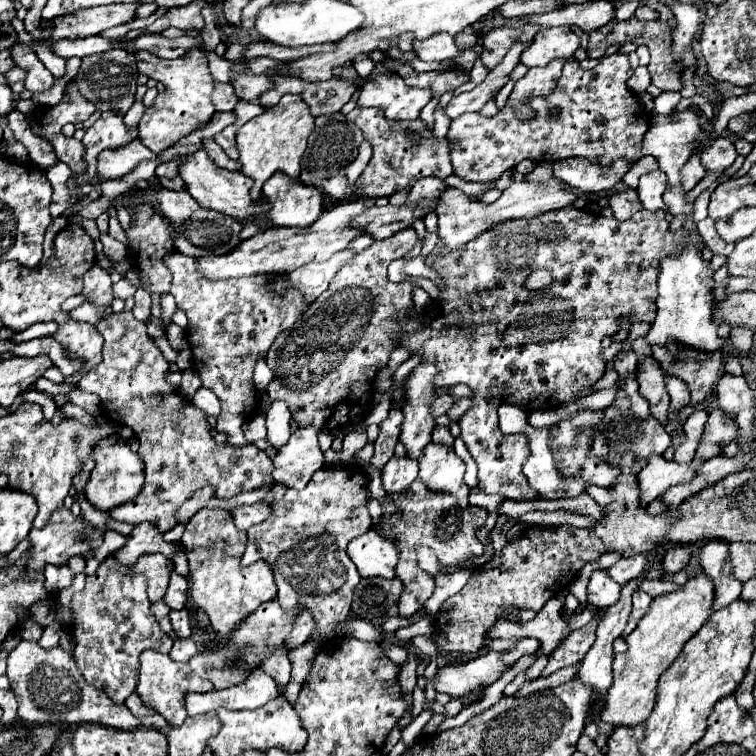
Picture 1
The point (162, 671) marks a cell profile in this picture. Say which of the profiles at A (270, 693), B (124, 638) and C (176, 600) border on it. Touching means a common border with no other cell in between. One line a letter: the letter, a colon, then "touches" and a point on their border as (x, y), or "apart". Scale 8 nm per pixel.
A: touches (193, 692)
B: touches (138, 662)
C: apart

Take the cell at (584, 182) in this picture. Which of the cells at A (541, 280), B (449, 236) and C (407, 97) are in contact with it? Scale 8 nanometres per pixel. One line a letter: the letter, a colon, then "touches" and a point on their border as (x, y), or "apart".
A: apart
B: touches (559, 180)
C: apart

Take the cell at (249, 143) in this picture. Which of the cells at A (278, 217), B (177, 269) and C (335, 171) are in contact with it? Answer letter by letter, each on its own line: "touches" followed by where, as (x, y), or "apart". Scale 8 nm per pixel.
A: touches (273, 174)
B: apart
C: touches (305, 148)

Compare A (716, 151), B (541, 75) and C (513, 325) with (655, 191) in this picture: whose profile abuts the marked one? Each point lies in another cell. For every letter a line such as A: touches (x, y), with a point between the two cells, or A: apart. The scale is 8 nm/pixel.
A: apart
B: apart
C: touches (654, 211)

